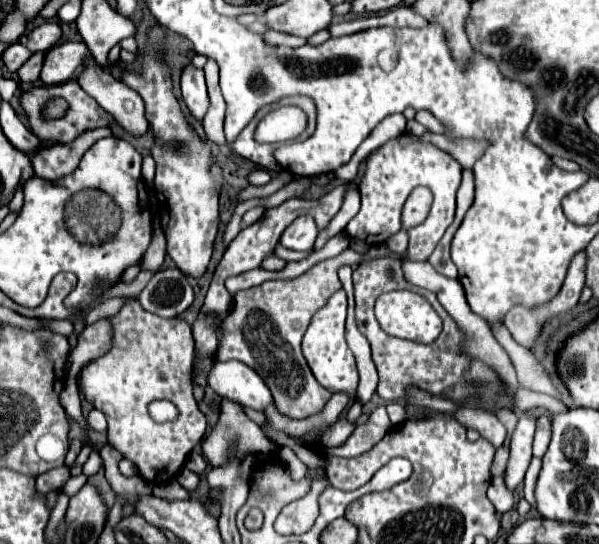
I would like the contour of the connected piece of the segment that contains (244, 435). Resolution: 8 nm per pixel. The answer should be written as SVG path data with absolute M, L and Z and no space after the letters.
M223 399L219 423L211 431L211 435L203 441L203 455L209 459L213 467L217 467L225 463L229 455L227 451L233 441L237 449L241 449L237 451L241 453L241 457L247 457L251 453L273 453L273 451L277 453L279 451L279 445L271 443L263 435L263 431L253 421L249 421L241 405L237 405L235 401Z

